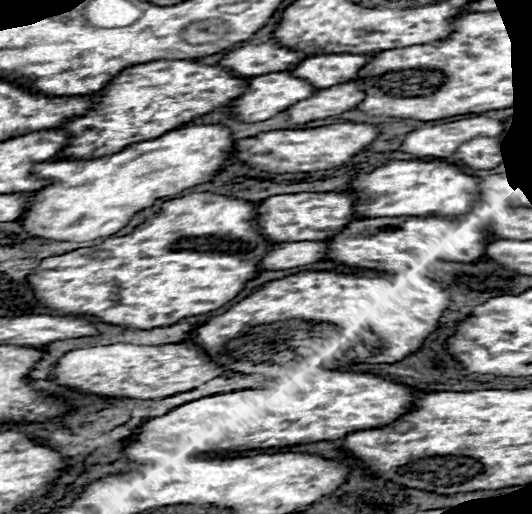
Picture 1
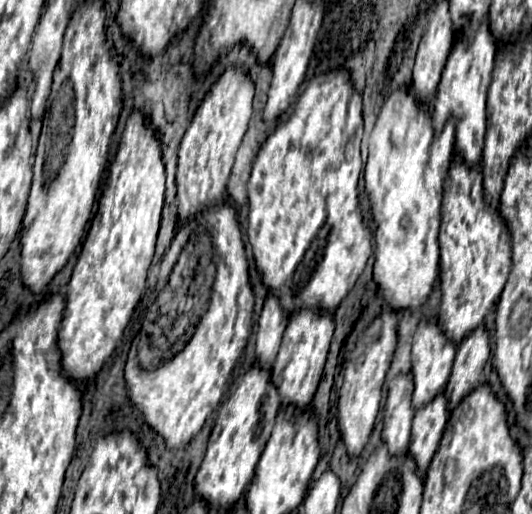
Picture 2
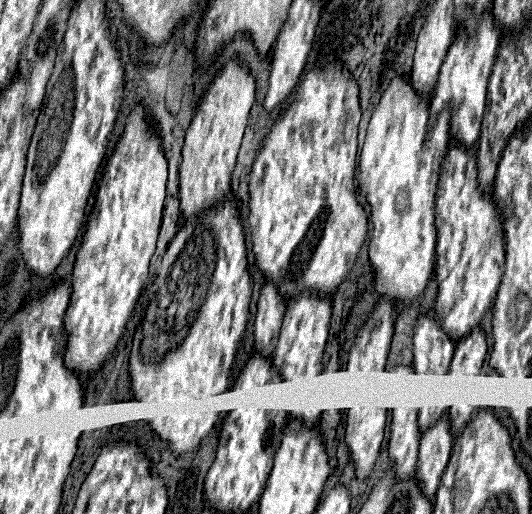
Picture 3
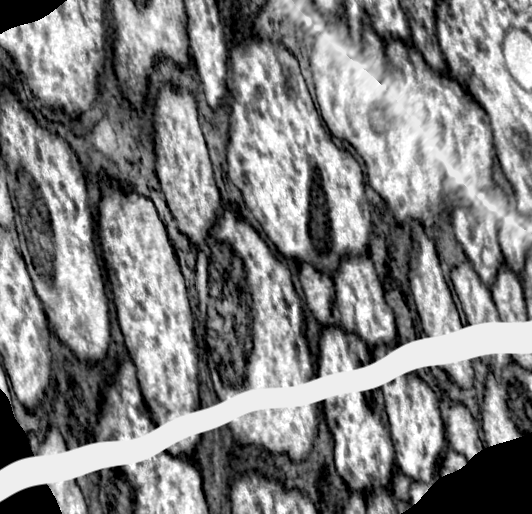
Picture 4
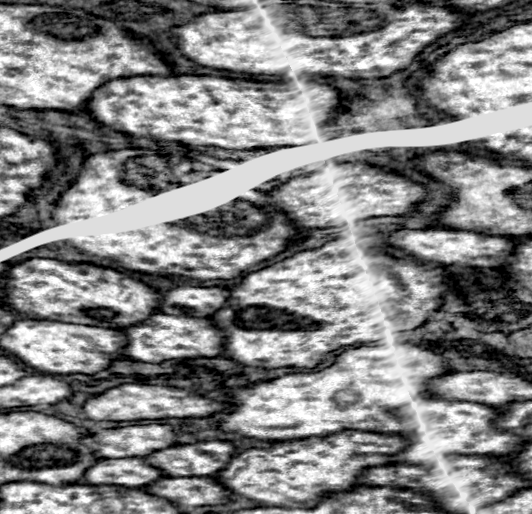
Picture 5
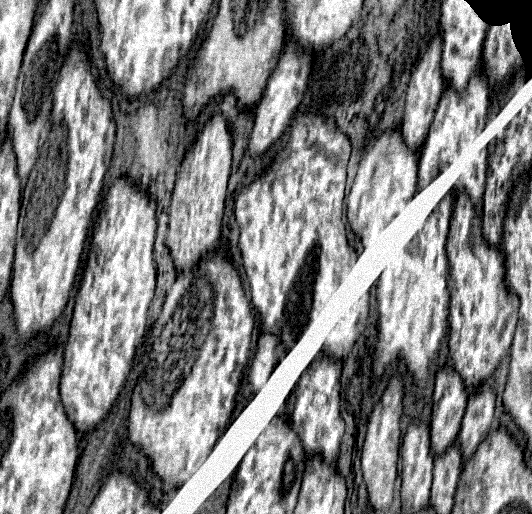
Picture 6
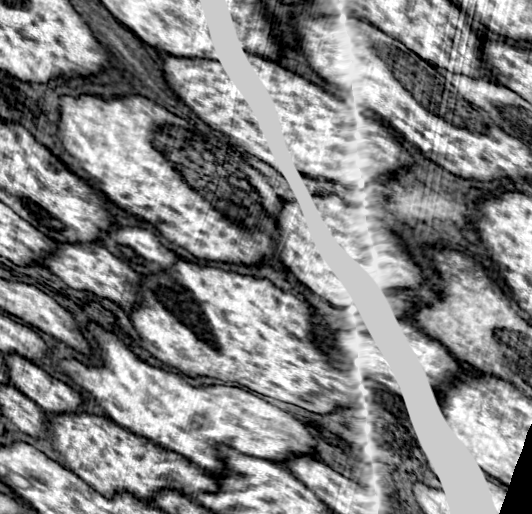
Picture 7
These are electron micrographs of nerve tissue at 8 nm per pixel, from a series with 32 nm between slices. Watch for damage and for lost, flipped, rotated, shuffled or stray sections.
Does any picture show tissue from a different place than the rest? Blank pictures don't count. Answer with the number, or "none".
none

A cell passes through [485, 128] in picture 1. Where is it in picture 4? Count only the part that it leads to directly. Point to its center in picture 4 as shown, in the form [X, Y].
[462, 432]

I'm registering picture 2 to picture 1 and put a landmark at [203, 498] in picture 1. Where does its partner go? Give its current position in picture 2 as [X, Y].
[68, 154]

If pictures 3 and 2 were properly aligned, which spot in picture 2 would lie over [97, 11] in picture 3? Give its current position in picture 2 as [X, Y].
[95, 28]

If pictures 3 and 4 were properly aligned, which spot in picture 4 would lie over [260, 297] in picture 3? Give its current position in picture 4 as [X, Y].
[300, 278]

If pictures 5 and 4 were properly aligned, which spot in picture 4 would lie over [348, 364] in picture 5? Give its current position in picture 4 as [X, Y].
[345, 126]

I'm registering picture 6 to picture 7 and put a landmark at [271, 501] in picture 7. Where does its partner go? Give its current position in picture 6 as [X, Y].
[458, 147]

